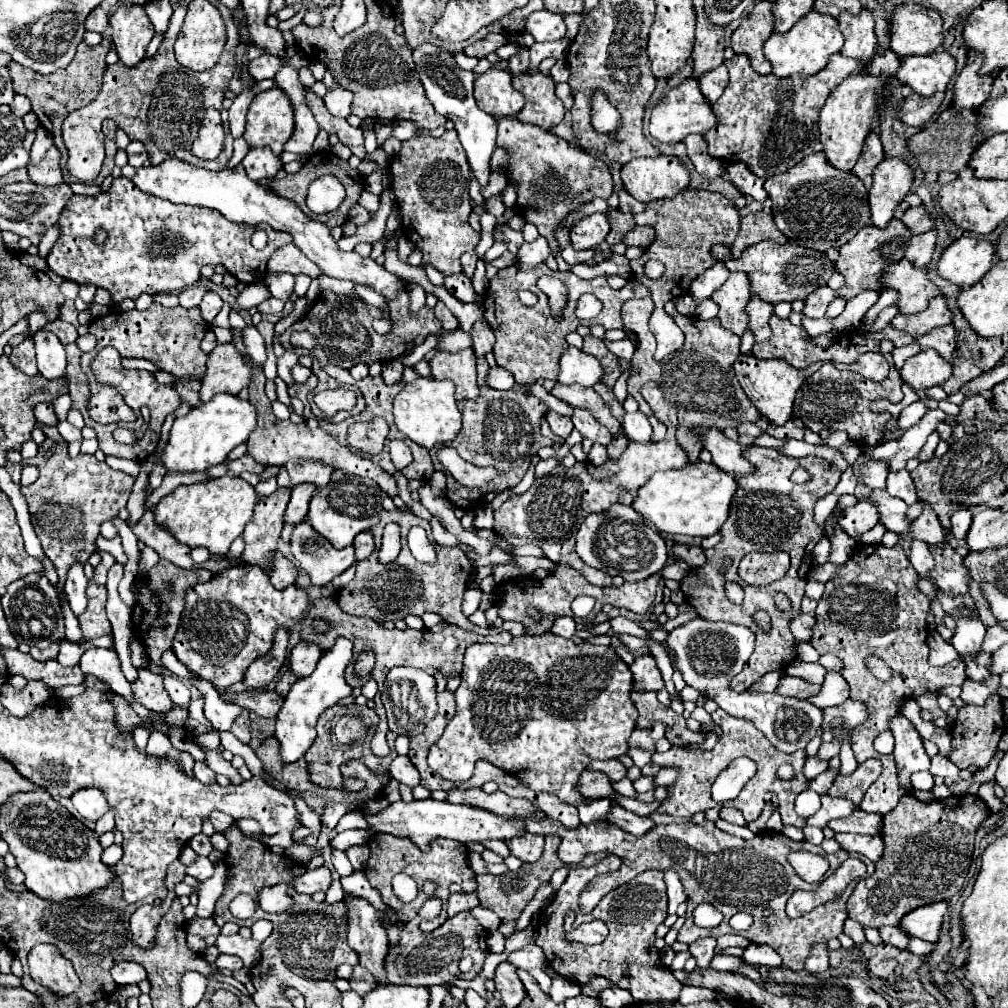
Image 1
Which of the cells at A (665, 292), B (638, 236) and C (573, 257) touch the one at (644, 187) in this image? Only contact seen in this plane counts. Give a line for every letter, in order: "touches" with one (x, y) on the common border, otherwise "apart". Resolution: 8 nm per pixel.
A: touches (667, 197)
B: apart
C: apart

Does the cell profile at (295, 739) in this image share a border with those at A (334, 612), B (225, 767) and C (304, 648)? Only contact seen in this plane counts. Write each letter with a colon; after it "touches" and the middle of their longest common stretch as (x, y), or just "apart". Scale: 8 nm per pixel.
A: touches (348, 663)
B: apart
C: touches (313, 670)

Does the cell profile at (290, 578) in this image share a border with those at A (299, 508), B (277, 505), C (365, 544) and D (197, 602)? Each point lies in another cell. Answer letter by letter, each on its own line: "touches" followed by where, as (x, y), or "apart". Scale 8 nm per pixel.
A: apart
B: touches (271, 562)
C: apart
D: touches (277, 588)

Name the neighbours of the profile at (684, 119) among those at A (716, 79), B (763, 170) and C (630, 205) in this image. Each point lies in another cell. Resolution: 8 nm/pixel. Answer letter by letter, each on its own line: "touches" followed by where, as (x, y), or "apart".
A: touches (703, 94)
B: touches (716, 121)
C: apart

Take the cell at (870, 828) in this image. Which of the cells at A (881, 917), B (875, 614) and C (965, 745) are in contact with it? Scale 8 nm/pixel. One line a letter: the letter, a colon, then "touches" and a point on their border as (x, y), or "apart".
A: touches (881, 825)
B: touches (870, 812)
C: apart

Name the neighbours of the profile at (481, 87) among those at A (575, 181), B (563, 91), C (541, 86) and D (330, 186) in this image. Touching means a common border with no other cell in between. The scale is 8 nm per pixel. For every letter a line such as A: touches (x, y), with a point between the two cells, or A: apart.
A: touches (505, 115)
B: apart
C: touches (520, 94)
D: apart

